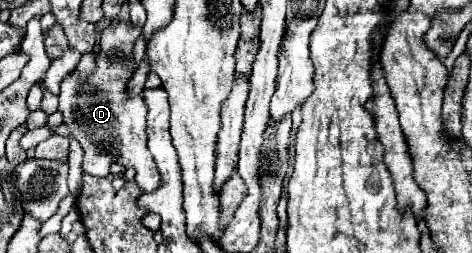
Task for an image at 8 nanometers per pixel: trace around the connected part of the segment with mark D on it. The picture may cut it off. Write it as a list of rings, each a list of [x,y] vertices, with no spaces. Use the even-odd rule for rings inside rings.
[[[114,23],[110,27],[106,27],[100,35],[100,53],[96,57],[96,73],[90,75],[90,79],[86,83],[82,83],[78,79],[76,73],[68,75],[68,79],[64,79],[62,87],[60,87],[60,111],[64,115],[64,123],[70,127],[70,131],[74,133],[74,137],[80,141],[82,149],[84,149],[84,171],[88,175],[98,175],[98,173],[106,173],[108,175],[108,167],[110,167],[110,155],[116,155],[114,161],[120,163],[126,169],[136,169],[136,183],[140,187],[142,193],[154,193],[160,187],[160,173],[158,167],[152,159],[152,155],[148,155],[148,147],[146,147],[146,103],[142,97],[128,97],[124,95],[124,83],[128,83],[128,79],[132,77],[136,65],[132,59],[132,45],[136,41],[136,37],[142,33],[140,27],[132,25],[132,23]]]

